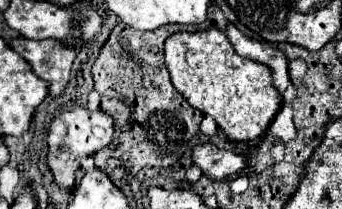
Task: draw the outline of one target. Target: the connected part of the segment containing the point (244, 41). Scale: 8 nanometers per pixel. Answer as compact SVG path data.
M228 25L226 35L228 35L234 51L240 57L264 63L268 69L272 69L274 87L284 95L284 91L288 89L288 59L286 59L286 55L270 43L260 43L260 41L248 39L234 25Z

